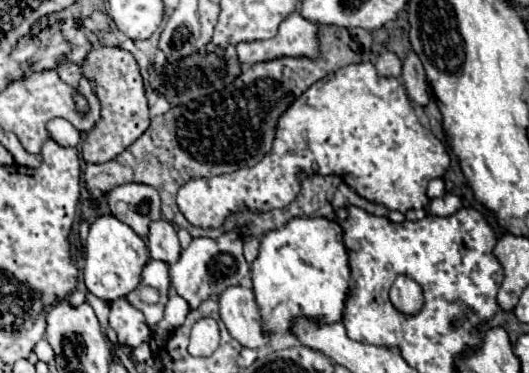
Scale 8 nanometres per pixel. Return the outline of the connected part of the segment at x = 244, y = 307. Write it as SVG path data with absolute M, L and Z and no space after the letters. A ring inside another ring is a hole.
M226 287L218 295L220 317L228 333L244 347L258 349L270 343L260 329L260 313L254 303L254 293L246 287Z

